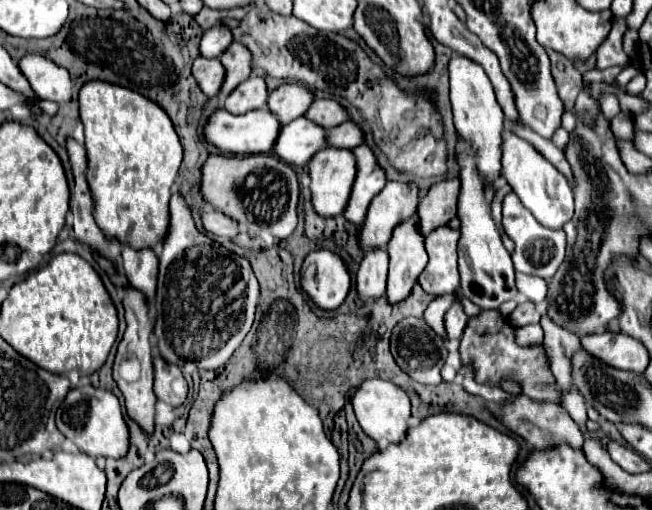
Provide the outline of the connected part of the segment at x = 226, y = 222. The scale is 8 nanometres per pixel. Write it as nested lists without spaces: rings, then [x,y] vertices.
[[[205,206],[203,210],[203,226],[207,232],[215,236],[225,236],[225,238],[235,238],[239,234],[239,226],[233,218],[227,218],[225,214],[219,214],[219,210]]]

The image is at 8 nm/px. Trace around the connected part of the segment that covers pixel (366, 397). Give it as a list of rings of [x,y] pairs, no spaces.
[[[381,378],[365,380],[353,394],[351,402],[353,402],[353,410],[355,410],[355,416],[357,416],[363,432],[367,436],[371,436],[375,442],[403,440],[403,436],[407,432],[407,418],[411,416],[411,402],[401,386],[397,386],[389,380],[381,380]]]

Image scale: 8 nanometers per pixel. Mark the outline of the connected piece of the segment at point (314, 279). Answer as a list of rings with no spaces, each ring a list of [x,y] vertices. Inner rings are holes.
[[[315,250],[303,262],[301,286],[319,308],[335,310],[351,290],[351,274],[339,254]]]

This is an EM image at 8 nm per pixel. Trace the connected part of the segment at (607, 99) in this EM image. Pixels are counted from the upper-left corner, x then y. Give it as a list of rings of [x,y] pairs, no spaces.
[[[609,92],[609,94],[601,94],[601,96],[599,96],[599,102],[601,102],[601,110],[603,110],[603,114],[605,114],[605,118],[607,118],[609,122],[621,112],[617,96],[611,94],[611,92]]]

